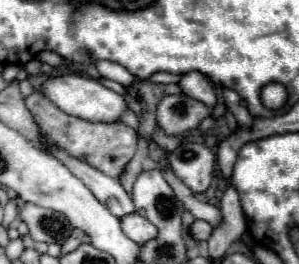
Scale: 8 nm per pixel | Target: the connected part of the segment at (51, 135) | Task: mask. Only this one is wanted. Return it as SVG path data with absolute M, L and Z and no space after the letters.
M32 92L26 98L26 108L32 112L34 122L40 128L42 138L46 138L52 146L56 146L56 144L62 146L70 156L86 160L90 166L104 172L106 176L120 178L120 174L124 172L124 168L128 166L128 162L136 154L138 134L136 134L134 128L130 128L122 122L88 122L88 120L82 120L82 118L76 118L76 116L62 114L40 92Z

